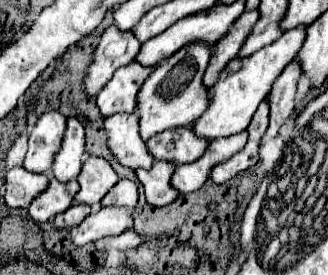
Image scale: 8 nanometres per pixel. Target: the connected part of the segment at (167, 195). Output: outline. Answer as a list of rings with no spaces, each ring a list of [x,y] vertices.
[[[155,160],[151,170],[139,168],[135,172],[145,188],[145,198],[151,206],[167,206],[179,196],[179,190],[171,184],[173,172],[175,172],[175,164],[167,160]]]

